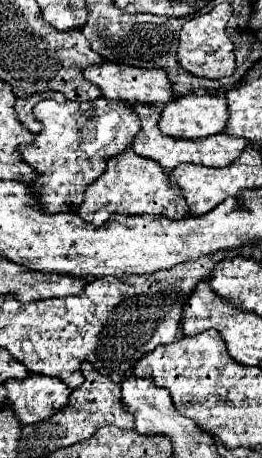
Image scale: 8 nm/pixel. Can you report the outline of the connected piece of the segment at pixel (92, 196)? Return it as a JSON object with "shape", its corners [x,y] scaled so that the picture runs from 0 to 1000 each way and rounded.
{"shape":[[[477,323],[454,341],[408,349],[408,371],[332,406],[317,445],[302,450],[302,472],[324,485],[393,493],[424,467],[599,467],[645,480],[691,480],[714,472],[714,441],[698,437],[683,410],[637,397],[637,376],[584,349],[531,345],[500,323]]]}

